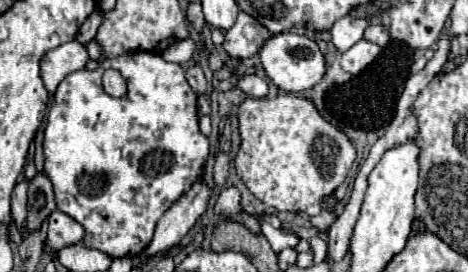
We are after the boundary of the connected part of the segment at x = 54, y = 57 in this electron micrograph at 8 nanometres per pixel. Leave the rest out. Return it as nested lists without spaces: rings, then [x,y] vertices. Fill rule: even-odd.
[[[72,40],[66,42],[54,50],[50,50],[44,58],[42,58],[42,80],[44,86],[48,88],[48,92],[52,94],[56,90],[56,86],[70,74],[76,70],[86,68],[90,56],[84,44]]]

